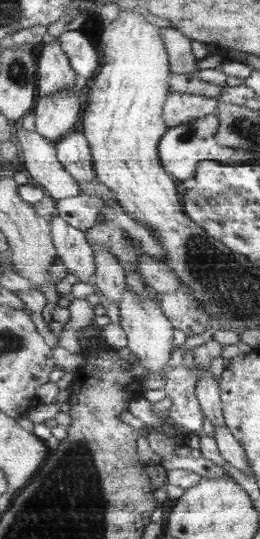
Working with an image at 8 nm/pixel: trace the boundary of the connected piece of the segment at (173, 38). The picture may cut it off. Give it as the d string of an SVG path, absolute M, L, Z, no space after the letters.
M174 26L162 28L162 36L170 54L170 72L175 75L197 72L199 60L193 53L193 40Z

